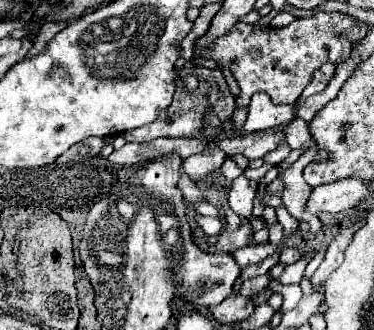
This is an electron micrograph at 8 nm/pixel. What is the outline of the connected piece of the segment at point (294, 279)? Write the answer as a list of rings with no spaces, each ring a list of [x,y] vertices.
[[[306,255],[306,257],[302,257],[300,261],[296,261],[296,263],[292,263],[292,265],[288,265],[286,269],[284,269],[284,273],[282,273],[282,277],[278,279],[282,285],[292,285],[292,283],[300,283],[302,281],[302,277],[304,277],[304,269],[306,269],[306,263],[310,261],[310,255]]]

